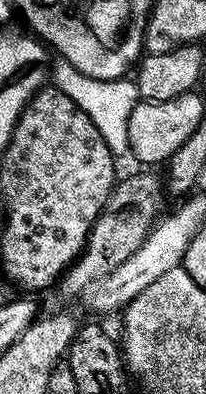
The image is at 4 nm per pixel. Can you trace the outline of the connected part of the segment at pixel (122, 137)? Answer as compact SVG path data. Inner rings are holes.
M62 59L56 60L56 62L56 65L54 62L49 69L49 77L54 88L65 91L65 95L69 95L69 99L73 99L73 103L77 103L77 107L81 107L81 111L85 111L85 115L89 115L89 119L93 119L93 127L97 127L97 131L101 131L101 139L105 139L111 153L126 154L128 152L129 115L133 115L133 107L138 105L141 100L134 80L128 79L126 76L117 79L93 79L89 75L77 71L77 67L73 67L73 63Z

